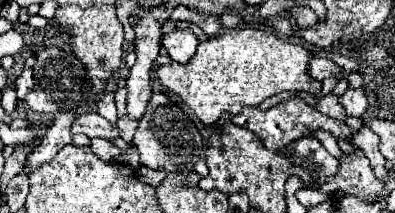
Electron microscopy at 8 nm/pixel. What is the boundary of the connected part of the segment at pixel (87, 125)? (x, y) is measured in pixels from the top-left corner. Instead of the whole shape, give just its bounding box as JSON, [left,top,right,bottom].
[73,113,119,139]

